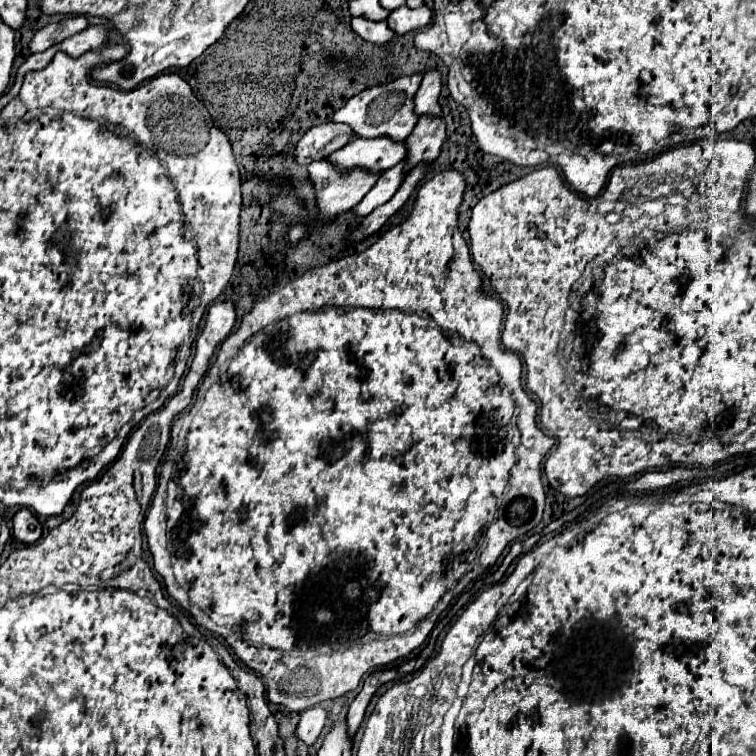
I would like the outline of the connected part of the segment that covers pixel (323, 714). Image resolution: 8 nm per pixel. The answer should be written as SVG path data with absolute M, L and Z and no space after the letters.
M315 705L315 707L309 707L301 713L301 721L297 725L297 737L301 741L305 741L307 745L313 745L325 725L325 719L327 719L327 709L321 707L321 705Z

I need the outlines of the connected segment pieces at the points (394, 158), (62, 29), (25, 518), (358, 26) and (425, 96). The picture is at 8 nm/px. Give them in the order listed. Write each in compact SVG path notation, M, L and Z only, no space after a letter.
M387 137L355 139L327 159L337 163L341 169L363 167L369 171L385 171L403 161L403 155L407 155L405 145L407 145L405 141L395 143L393 139Z
M73 15L73 17L67 17L67 19L59 21L59 23L51 23L51 25L43 27L43 29L39 29L35 33L35 37L31 39L29 47L31 47L33 53L47 51L49 47L53 47L53 45L57 45L57 43L61 43L61 41L77 35L87 25L89 25L89 21L87 21L85 15Z
M21 509L21 511L15 513L15 517L13 517L13 535L19 541L31 545L41 537L41 533L43 533L41 523L37 521L37 517L31 511Z
M353 17L351 27L365 41L377 43L377 45L385 45L395 37L395 33L387 27L387 21L369 21L365 17Z
M431 69L425 73L423 83L415 95L415 113L417 115L441 115L441 107L437 103L441 93L441 71Z

